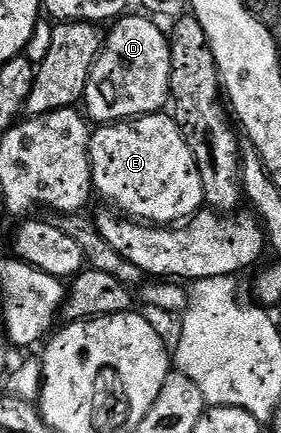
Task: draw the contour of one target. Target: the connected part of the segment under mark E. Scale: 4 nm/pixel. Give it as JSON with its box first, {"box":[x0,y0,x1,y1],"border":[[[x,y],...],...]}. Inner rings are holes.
{"box":[88,111,205,227],"border":[[[160,111],[129,121],[100,124],[91,133],[88,147],[94,192],[116,205],[120,214],[151,227],[186,222],[205,205],[204,174],[199,173],[195,162],[196,150],[183,138],[174,116],[165,114]]]}

